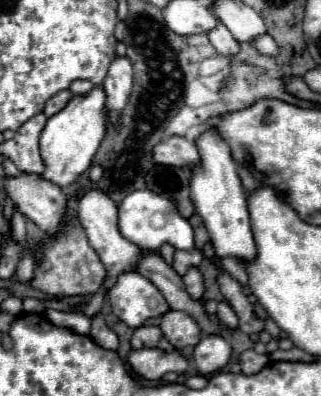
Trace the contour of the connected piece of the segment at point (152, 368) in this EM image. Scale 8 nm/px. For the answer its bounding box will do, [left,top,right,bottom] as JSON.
[129,349,189,379]

